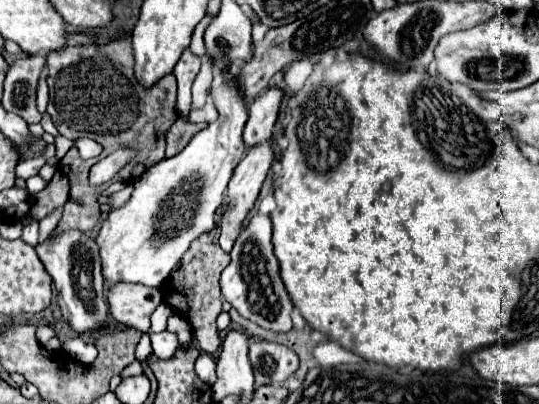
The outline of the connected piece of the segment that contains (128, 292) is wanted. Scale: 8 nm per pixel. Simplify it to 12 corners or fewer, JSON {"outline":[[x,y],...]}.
{"outline":[[116,283],[108,291],[116,321],[142,333],[162,291]]}

